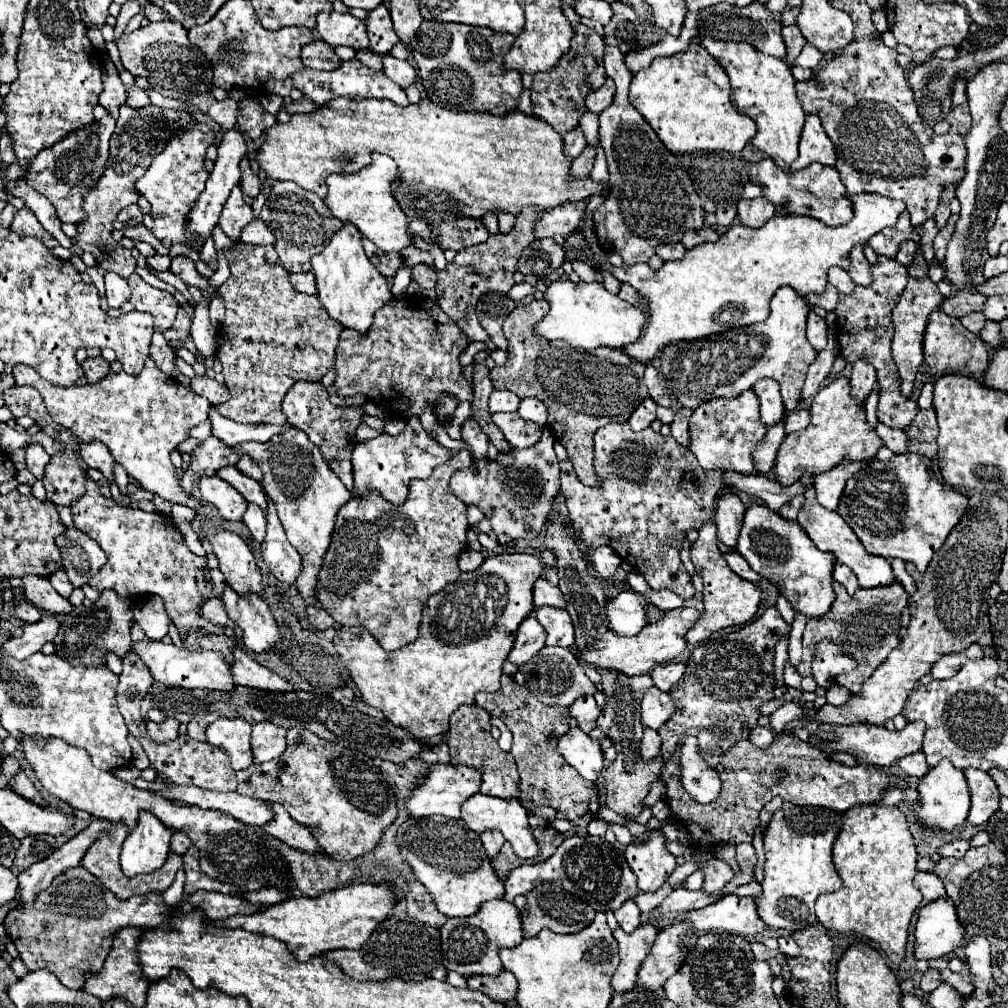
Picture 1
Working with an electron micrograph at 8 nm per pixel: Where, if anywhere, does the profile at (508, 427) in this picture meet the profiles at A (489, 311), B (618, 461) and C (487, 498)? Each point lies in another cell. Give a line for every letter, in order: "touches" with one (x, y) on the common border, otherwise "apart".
A: apart
B: apart
C: touches (534, 445)

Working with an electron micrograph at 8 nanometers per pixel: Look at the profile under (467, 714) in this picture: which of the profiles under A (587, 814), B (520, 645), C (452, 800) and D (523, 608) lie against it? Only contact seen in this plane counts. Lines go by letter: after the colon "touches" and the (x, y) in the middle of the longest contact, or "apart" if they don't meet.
A: touches (518, 773)
B: apart
C: touches (470, 768)
D: touches (454, 711)

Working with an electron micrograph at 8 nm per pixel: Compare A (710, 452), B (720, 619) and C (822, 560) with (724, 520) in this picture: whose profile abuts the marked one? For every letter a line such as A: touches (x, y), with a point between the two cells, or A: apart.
A: apart
B: touches (716, 529)
C: touches (741, 528)

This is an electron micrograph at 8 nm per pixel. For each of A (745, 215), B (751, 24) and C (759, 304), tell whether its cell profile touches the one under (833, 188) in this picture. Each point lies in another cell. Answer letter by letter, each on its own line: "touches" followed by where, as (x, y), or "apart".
A: touches (770, 202)
B: apart
C: touches (821, 220)

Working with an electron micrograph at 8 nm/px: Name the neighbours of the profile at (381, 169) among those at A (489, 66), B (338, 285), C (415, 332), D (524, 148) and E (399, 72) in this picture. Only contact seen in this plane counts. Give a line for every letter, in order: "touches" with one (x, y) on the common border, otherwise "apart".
A: apart
B: touches (356, 228)
C: apart
D: touches (361, 168)
E: apart

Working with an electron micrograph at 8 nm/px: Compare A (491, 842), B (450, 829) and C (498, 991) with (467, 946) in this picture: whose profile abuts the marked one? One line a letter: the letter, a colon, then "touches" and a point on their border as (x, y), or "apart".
A: apart
B: touches (477, 910)
C: touches (485, 974)

